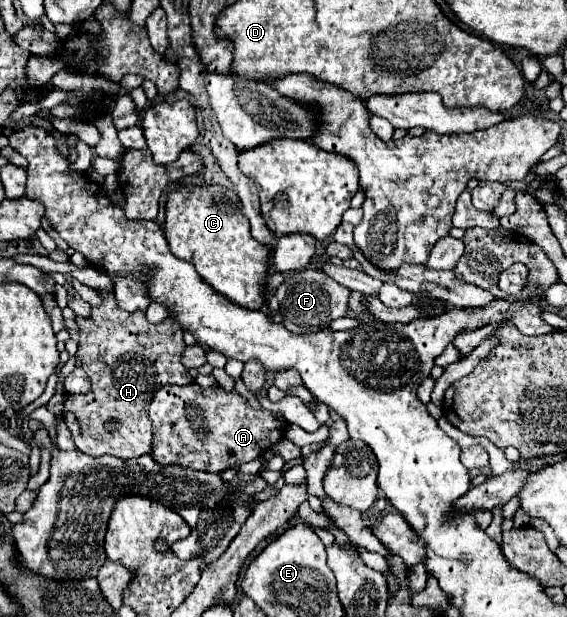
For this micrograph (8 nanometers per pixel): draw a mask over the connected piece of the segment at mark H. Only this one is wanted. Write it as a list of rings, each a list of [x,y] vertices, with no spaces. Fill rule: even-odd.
[[[102,291],[102,303],[98,307],[92,307],[90,317],[82,319],[76,317],[76,325],[80,329],[80,341],[78,341],[78,351],[76,357],[82,363],[82,369],[88,373],[92,381],[92,389],[86,395],[64,395],[64,421],[68,429],[72,431],[74,443],[78,451],[90,455],[90,457],[100,457],[100,455],[114,455],[120,459],[134,459],[140,455],[150,453],[152,447],[152,423],[148,419],[148,403],[154,397],[158,389],[164,385],[188,385],[192,383],[192,377],[188,369],[182,365],[180,357],[186,347],[182,341],[182,327],[174,321],[162,321],[158,325],[146,321],[144,311],[124,311],[118,307],[116,297],[112,291]],[[116,419],[120,427],[116,431],[106,431],[104,423]]]

